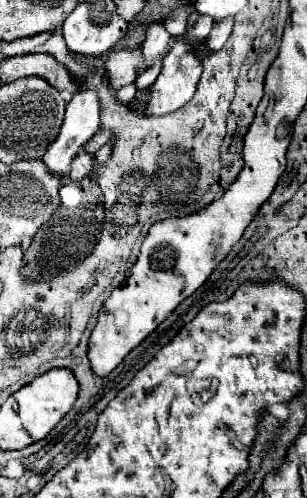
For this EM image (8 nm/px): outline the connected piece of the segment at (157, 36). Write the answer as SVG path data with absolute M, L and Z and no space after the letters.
M161 22L151 24L151 32L147 34L145 42L143 42L143 56L147 58L147 66L153 66L155 58L165 50L167 42L169 42L169 32L163 28Z

